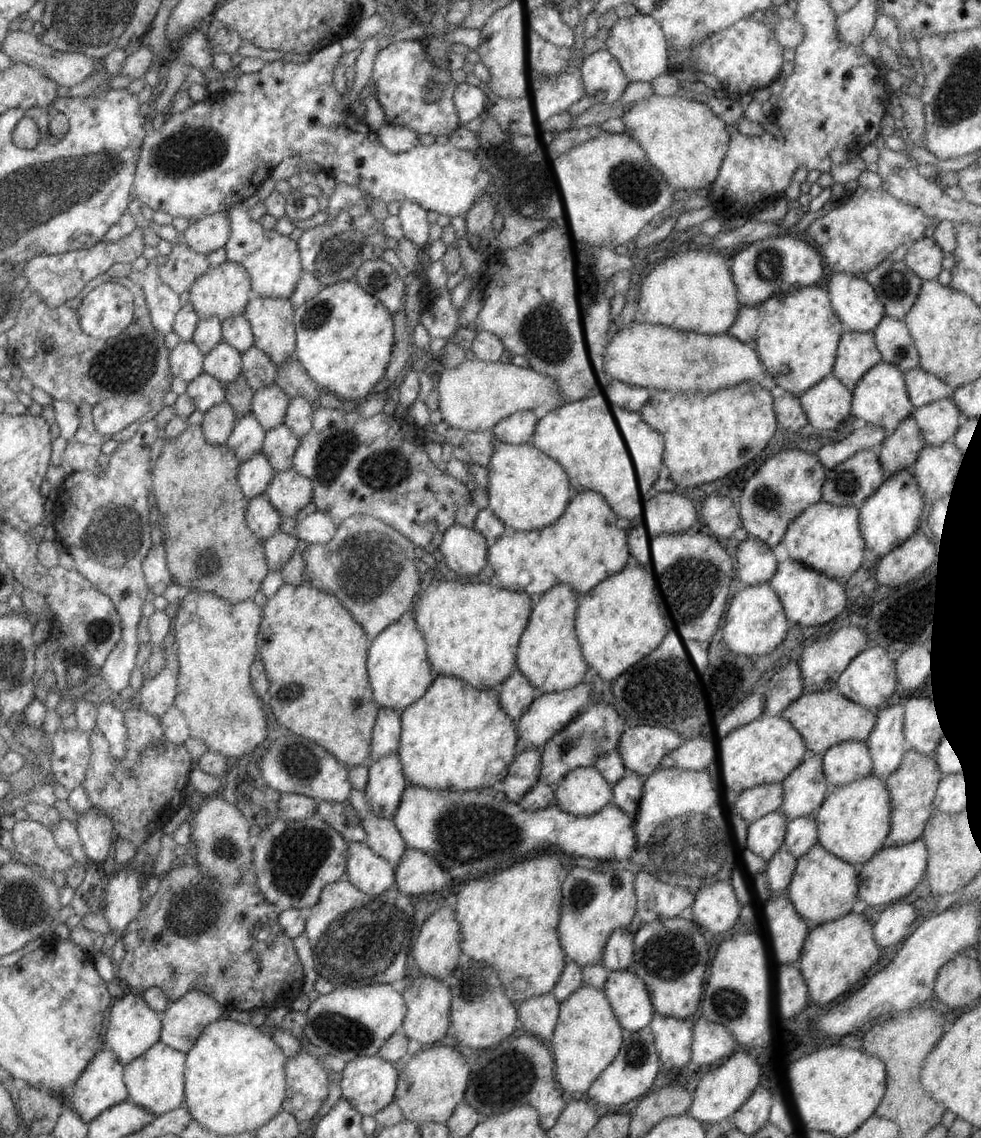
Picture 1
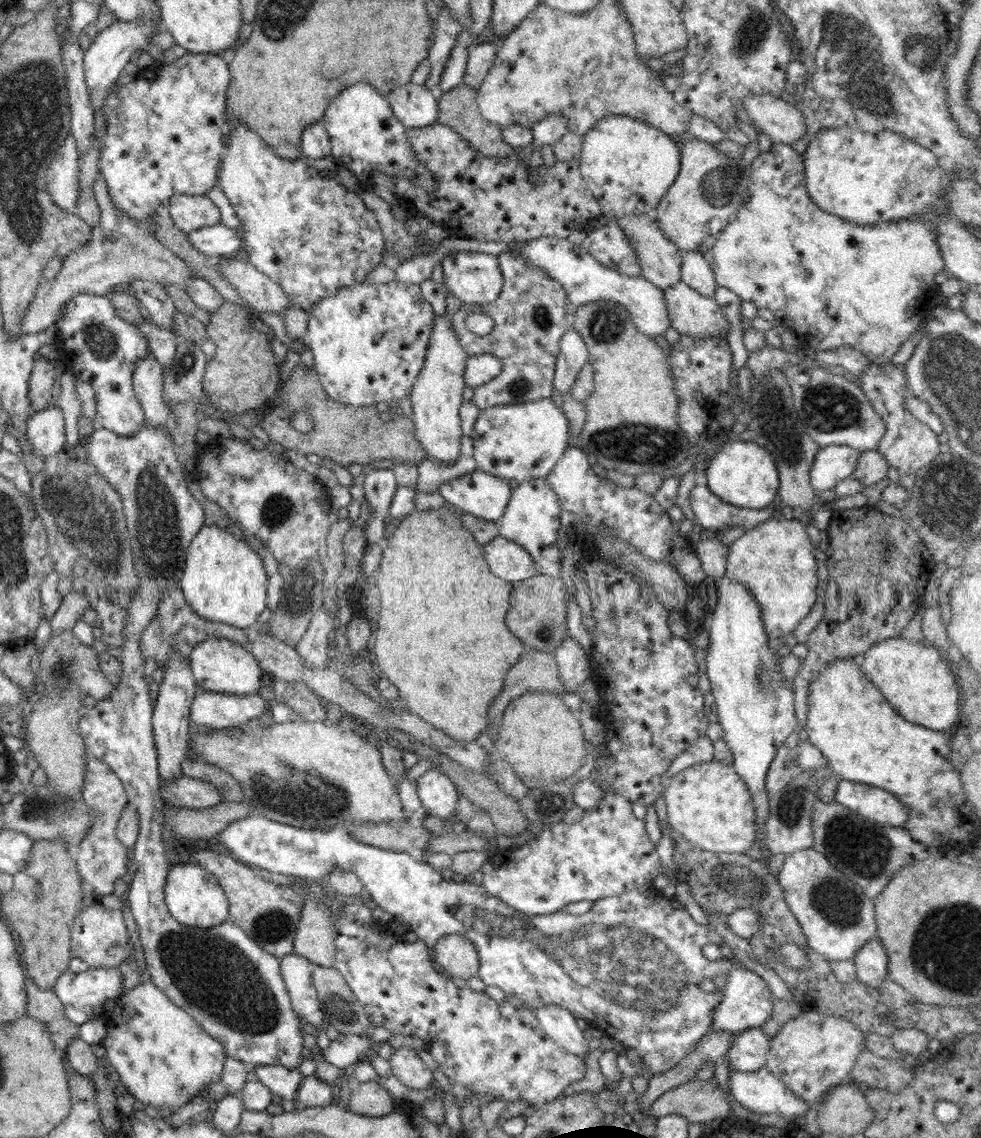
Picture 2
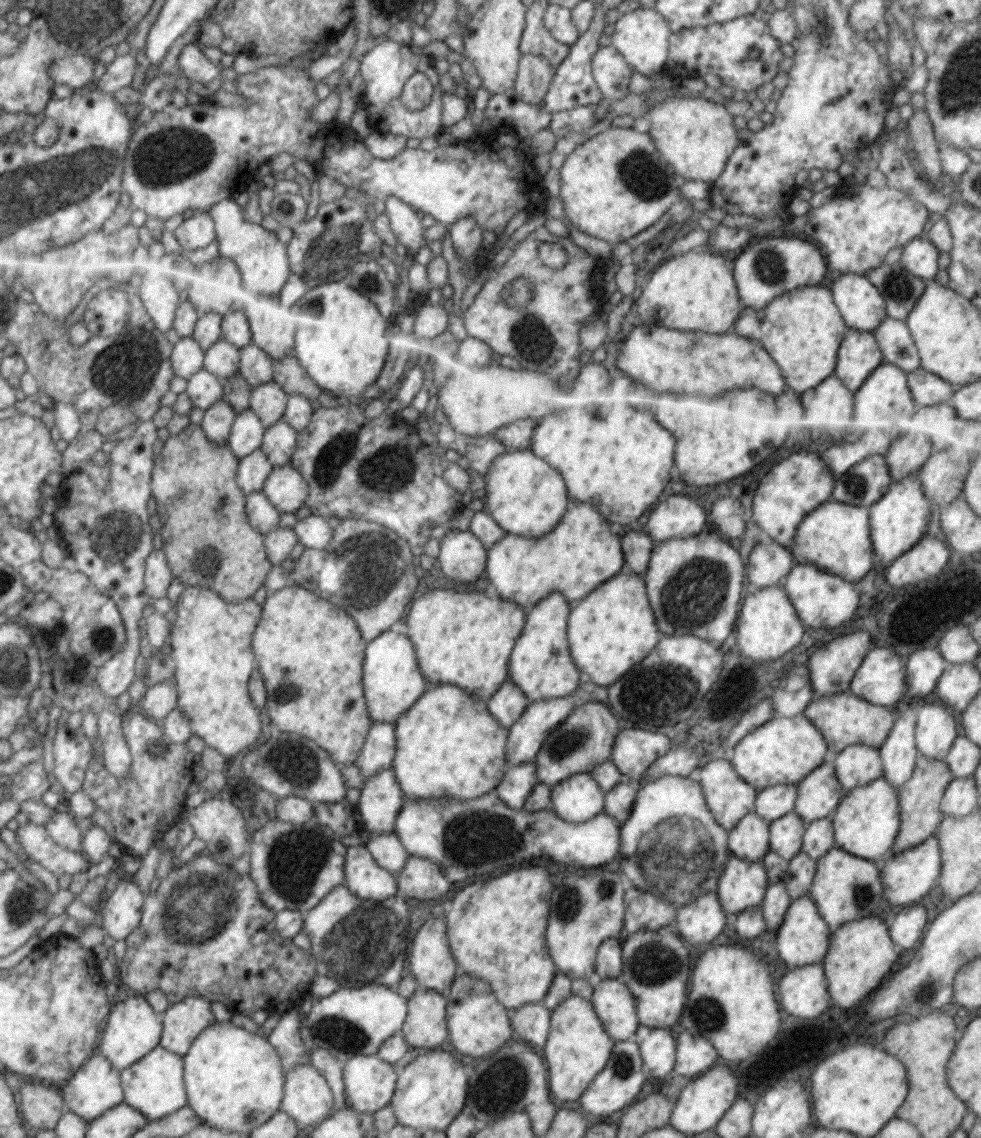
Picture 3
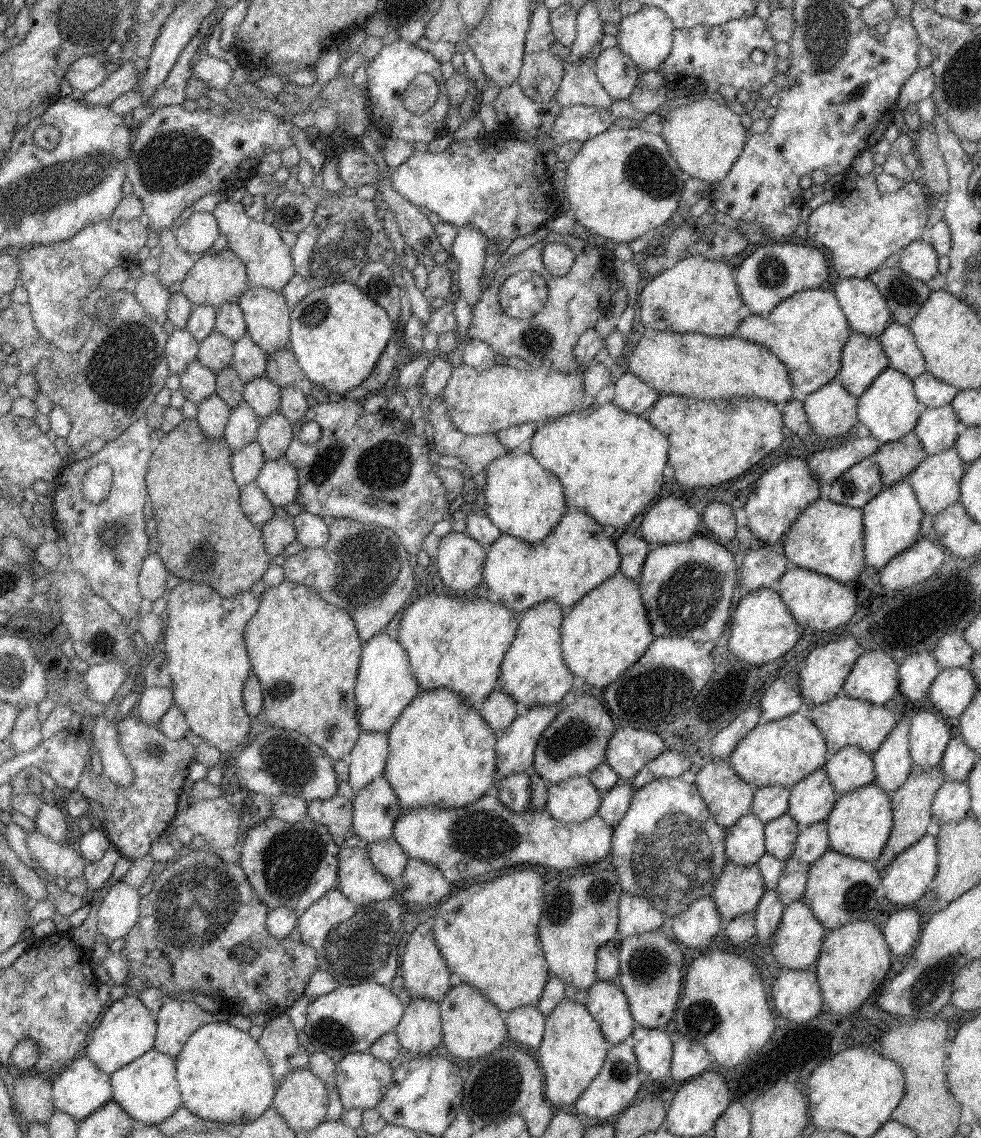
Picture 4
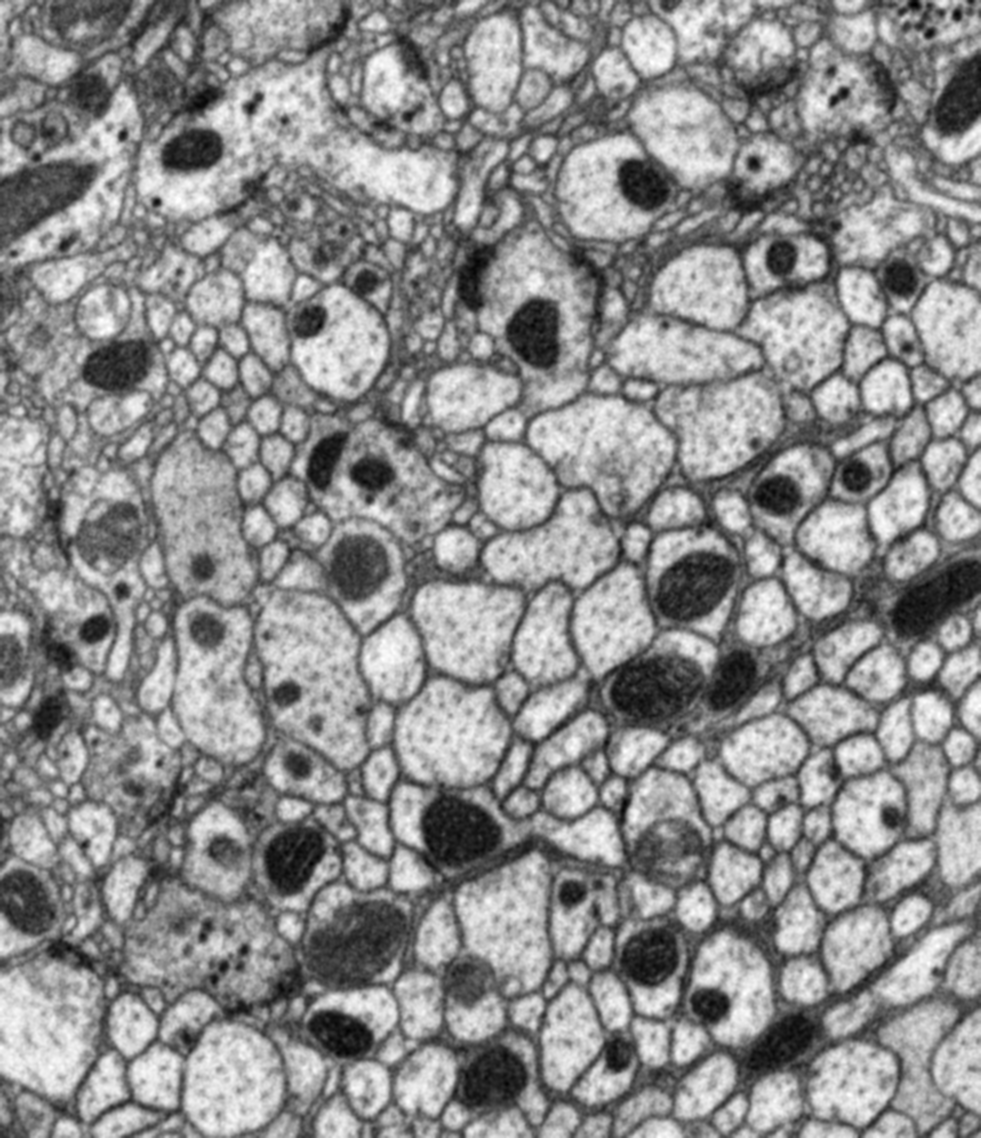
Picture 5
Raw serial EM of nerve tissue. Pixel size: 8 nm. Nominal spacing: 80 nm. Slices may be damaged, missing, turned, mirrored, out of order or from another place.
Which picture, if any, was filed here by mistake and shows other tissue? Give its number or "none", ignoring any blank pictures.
2

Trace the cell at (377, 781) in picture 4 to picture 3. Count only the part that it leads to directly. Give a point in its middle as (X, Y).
(381, 799)

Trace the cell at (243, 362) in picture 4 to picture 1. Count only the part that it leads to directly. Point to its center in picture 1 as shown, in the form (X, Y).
(258, 370)

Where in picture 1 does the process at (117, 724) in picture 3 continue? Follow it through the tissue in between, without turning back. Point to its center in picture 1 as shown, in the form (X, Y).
(110, 722)

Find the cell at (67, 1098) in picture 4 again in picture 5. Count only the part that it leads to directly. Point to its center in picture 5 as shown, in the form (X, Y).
(105, 1088)

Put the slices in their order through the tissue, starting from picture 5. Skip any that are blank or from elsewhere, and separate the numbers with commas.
5, 1, 3, 4

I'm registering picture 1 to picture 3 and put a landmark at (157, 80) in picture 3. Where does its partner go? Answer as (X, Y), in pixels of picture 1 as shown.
(168, 80)

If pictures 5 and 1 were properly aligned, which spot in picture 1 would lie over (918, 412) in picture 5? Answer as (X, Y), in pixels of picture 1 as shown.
(912, 414)

